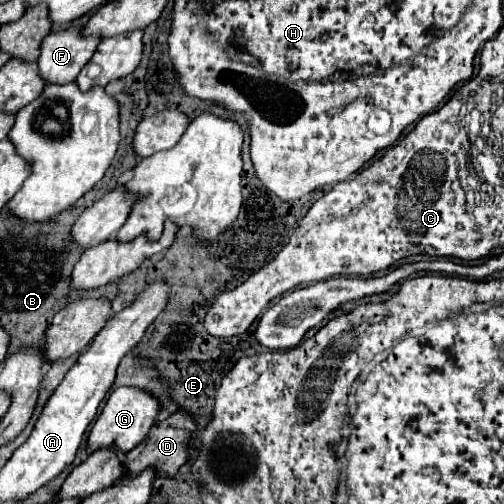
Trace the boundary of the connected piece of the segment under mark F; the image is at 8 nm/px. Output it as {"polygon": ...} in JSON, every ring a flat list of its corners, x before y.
{"polygon":[[80,30,48,34,40,46,38,70,46,84,70,84,94,54,100,38,80,38]]}

